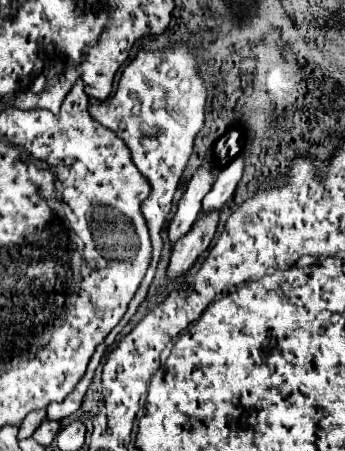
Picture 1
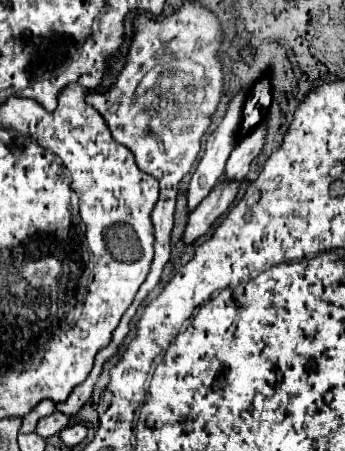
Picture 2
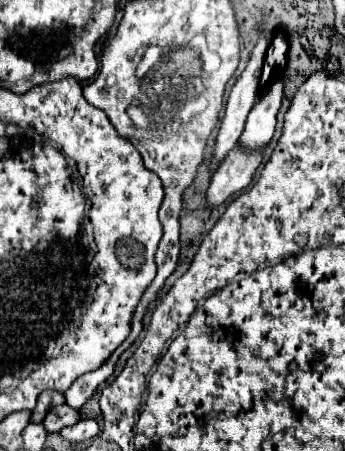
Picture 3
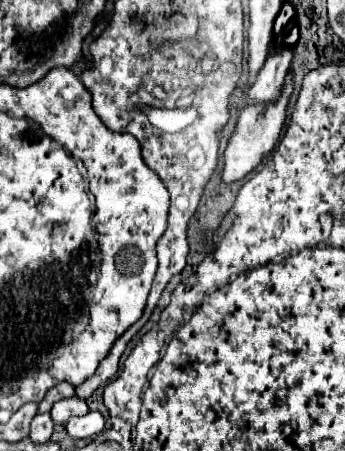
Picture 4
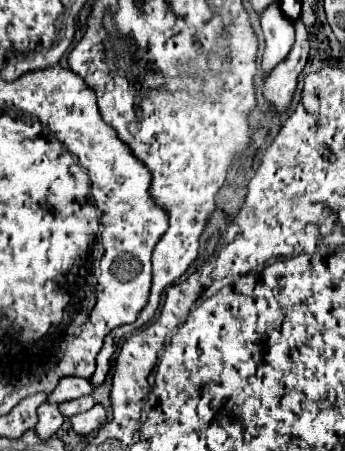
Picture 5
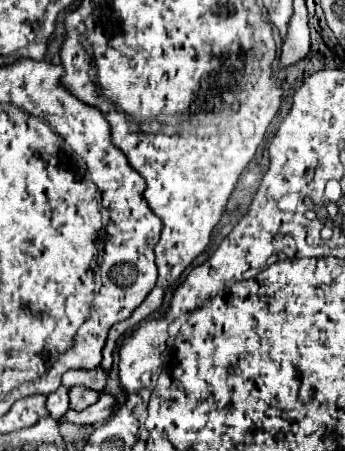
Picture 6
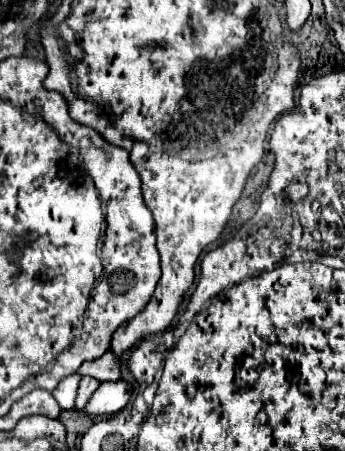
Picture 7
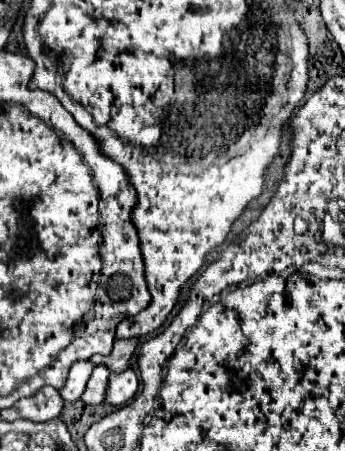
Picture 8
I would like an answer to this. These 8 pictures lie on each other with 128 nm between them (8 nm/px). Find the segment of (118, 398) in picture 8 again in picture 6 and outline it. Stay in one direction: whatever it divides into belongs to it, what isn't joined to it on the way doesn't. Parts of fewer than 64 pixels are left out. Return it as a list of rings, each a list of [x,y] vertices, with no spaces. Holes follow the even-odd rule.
[[[102,392],[96,404],[88,406],[88,408],[84,408],[84,410],[80,410],[80,412],[76,412],[76,410],[70,408],[70,410],[62,416],[62,420],[90,426],[90,424],[108,420],[108,418],[112,416],[112,412],[114,412],[114,406],[116,406],[116,398],[114,398],[112,394],[108,394],[108,392]]]

